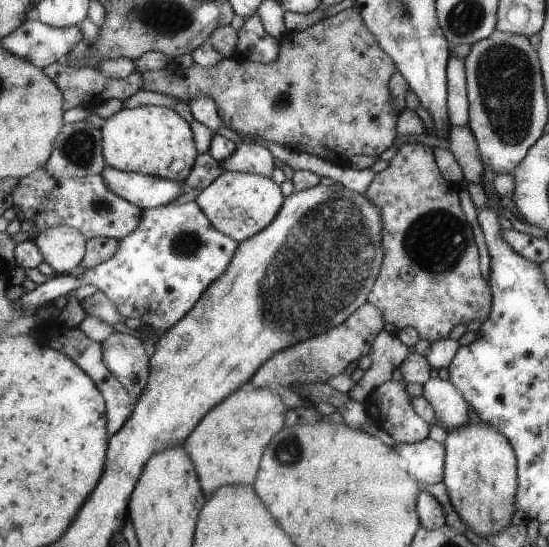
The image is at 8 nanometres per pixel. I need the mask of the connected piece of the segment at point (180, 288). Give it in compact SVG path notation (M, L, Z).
M194 201L175 206L162 205L142 209L137 228L119 240L118 252L110 260L86 269L80 276L73 277L70 273L56 275L48 282L37 285L33 291L24 292L16 302L24 313L34 315L37 308L48 302L52 303L58 296L67 295L84 284L92 284L116 304L124 319L138 318L144 325L163 332L188 314L194 303L204 294L205 288L225 271L237 246L238 242L233 237L218 232L218 229L210 224L199 204Z

